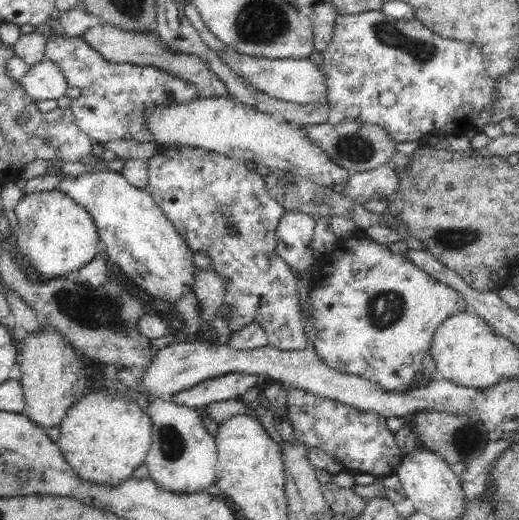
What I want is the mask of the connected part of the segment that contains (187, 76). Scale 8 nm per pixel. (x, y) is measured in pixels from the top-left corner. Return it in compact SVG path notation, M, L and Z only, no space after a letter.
M98 22L95 26L87 29L87 32L83 34L83 38L93 47L93 50L99 52L105 60L111 63L127 62L135 66L154 66L174 74L181 80L194 84L198 96L201 98L217 98L217 96L219 98L230 98L225 83L207 67L205 61L201 61L201 58L197 55L167 49L167 45L159 39L157 32L135 33L109 23Z

